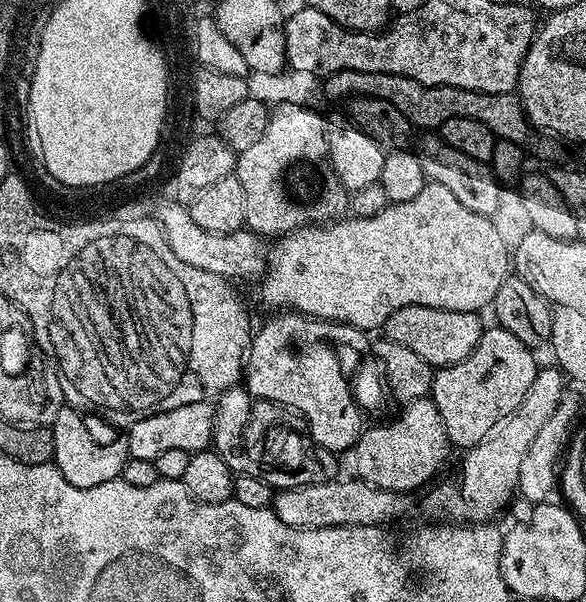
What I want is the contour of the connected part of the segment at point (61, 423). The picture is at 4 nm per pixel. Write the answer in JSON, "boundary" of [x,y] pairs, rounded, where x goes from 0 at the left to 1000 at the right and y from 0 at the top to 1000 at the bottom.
{"boundary":[[[109,674],[85,706],[94,777],[111,787],[111,801],[133,811],[172,807],[172,801],[205,796],[220,762],[215,723],[174,689],[155,689],[162,691],[140,691],[131,679]]]}

